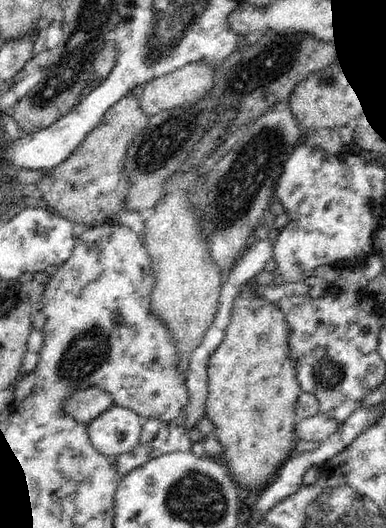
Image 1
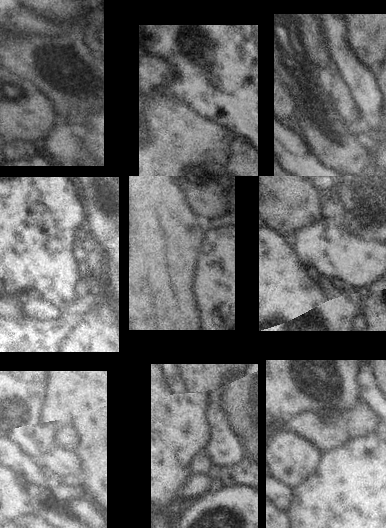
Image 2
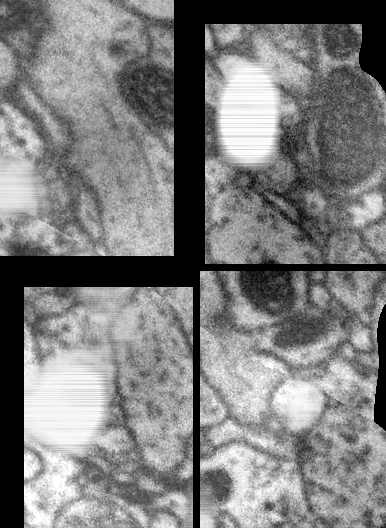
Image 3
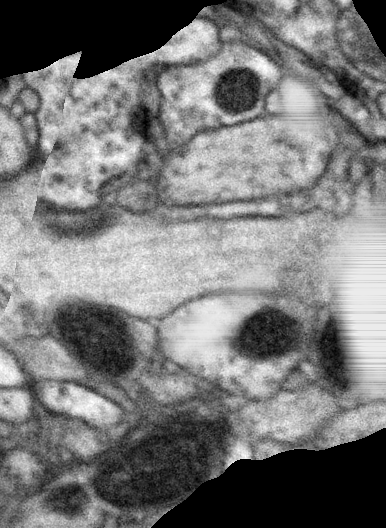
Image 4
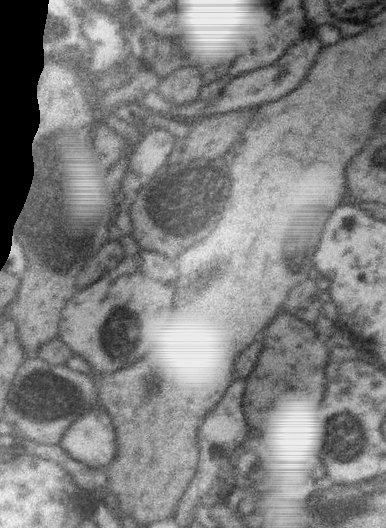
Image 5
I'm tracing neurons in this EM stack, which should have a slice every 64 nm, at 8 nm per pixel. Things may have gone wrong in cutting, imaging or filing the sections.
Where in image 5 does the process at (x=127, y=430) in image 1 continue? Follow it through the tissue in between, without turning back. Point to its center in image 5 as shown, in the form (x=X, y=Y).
(x=90, y=440)

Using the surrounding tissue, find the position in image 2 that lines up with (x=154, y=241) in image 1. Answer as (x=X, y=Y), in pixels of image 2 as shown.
(x=186, y=245)

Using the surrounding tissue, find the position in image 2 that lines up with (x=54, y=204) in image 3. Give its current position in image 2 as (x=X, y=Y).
(x=89, y=275)

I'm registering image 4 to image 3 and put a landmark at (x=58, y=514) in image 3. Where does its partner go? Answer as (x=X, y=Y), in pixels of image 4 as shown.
(x=342, y=11)

